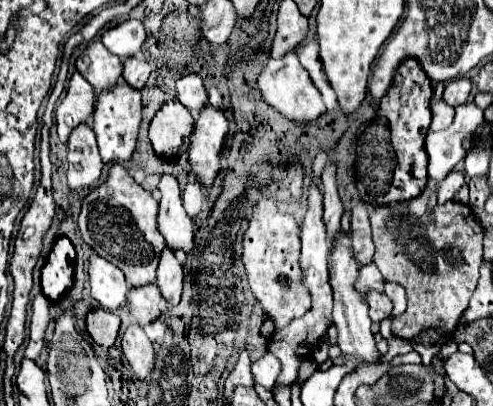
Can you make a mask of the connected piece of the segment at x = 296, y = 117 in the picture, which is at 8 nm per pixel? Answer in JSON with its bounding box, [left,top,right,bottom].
[258,51,326,123]

